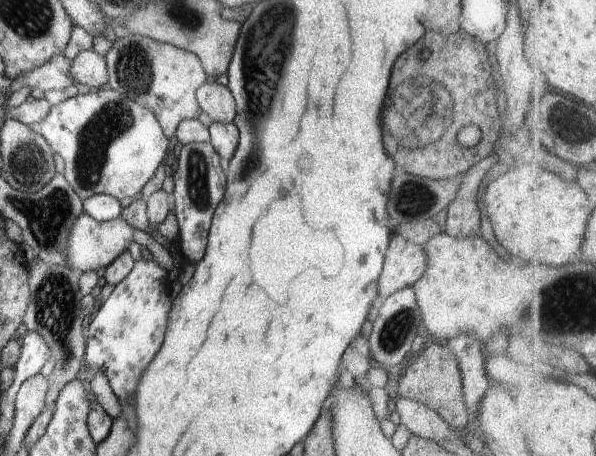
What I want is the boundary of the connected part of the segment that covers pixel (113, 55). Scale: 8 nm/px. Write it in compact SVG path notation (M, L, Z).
M124 31L114 35L115 40L104 56L108 74L106 87L150 110L159 121L165 138L174 135L181 120L197 119L202 110L195 91L209 80L197 55L141 35L131 36Z

